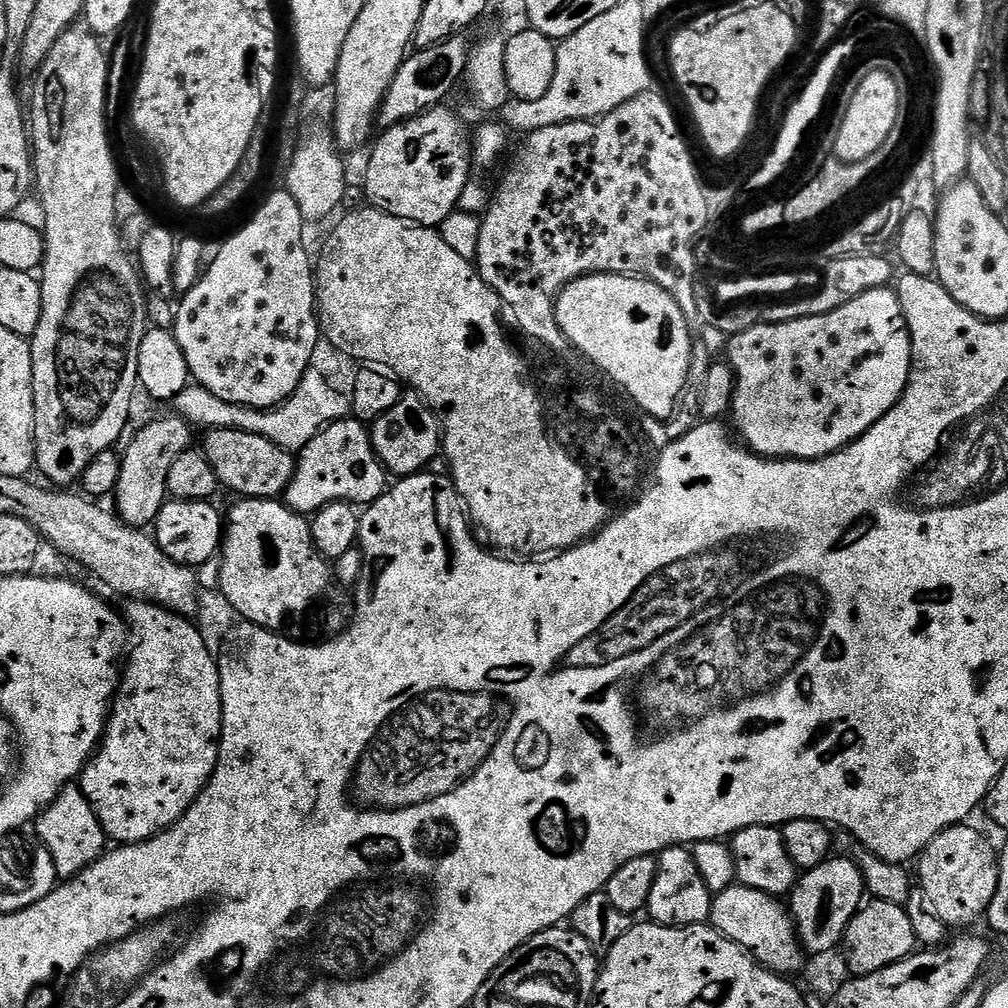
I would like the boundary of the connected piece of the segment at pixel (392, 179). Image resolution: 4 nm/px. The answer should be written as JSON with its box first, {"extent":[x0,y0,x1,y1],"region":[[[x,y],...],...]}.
{"extent":[362,106,474,226],"region":[[[437,106],[420,116],[385,129],[380,135],[380,141],[378,138],[371,145],[372,157],[368,160],[368,169],[362,181],[367,203],[399,219],[401,216],[410,216],[412,221],[433,221],[439,226],[448,215],[457,211],[456,203],[473,175],[474,144],[470,139],[470,128],[468,132],[467,126],[448,106]]]}

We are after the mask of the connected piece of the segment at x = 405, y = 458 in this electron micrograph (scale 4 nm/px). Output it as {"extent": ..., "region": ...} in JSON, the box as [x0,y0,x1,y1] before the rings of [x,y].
{"extent":[370,395,442,478],"region":[[[401,395],[400,400],[386,414],[374,421],[370,428],[376,457],[393,477],[403,478],[423,472],[442,452],[442,420],[425,404],[421,396]]]}

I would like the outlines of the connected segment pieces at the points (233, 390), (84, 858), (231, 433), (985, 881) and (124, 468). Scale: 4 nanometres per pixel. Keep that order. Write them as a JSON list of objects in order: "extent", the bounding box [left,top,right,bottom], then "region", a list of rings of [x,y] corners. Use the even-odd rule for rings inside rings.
[{"extent":[174,190,322,408],"region":[[[286,190],[276,192],[256,213],[252,221],[241,232],[236,232],[220,248],[216,257],[211,257],[206,271],[191,290],[183,293],[180,309],[176,312],[176,328],[174,335],[186,358],[189,377],[199,387],[210,390],[214,398],[222,398],[222,402],[237,404],[243,408],[276,408],[284,404],[298,390],[298,382],[313,367],[312,355],[316,352],[316,343],[321,343],[322,333],[318,319],[318,305],[316,302],[316,277],[314,275],[314,260],[308,257],[308,248],[304,245],[304,228],[306,221],[302,218],[302,210],[298,210],[298,202]]]},{"extent":[35,782,106,881],"region":[[[76,782],[67,784],[60,792],[60,797],[36,817],[35,828],[35,835],[54,858],[54,870],[61,881],[71,880],[73,876],[90,867],[95,860],[100,859],[106,851],[104,827],[98,822],[84,791]]]},{"extent":[202,428,296,500],"region":[[[214,428],[202,445],[210,466],[216,472],[216,479],[240,498],[266,500],[283,497],[288,483],[296,473],[296,460],[293,453],[287,452],[282,445],[259,436],[253,432],[243,432],[240,428]]]},{"extent":[918,827,1000,930],"region":[[[968,827],[948,828],[931,840],[918,857],[919,885],[926,898],[934,902],[938,918],[942,918],[942,922],[946,922],[952,930],[974,923],[979,916],[981,919],[998,890],[1000,862],[997,849],[988,845],[982,833]]]},{"extent":[114,414,194,530],"region":[[[169,414],[161,420],[150,421],[129,442],[128,449],[122,452],[120,477],[114,493],[114,501],[116,500],[117,504],[115,507],[125,524],[144,530],[155,521],[168,496],[170,468],[182,453],[193,447],[192,431],[194,431],[193,425],[185,417]]]}]

